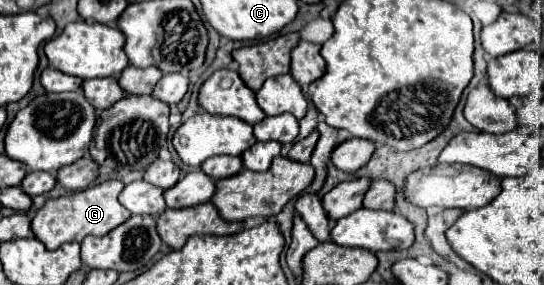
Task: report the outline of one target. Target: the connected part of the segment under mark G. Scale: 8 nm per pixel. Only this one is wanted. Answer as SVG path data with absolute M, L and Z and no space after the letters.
M103 181L95 187L87 187L83 191L59 197L59 199L49 199L33 217L31 229L35 237L47 247L47 249L57 249L63 243L69 241L83 241L85 235L107 235L111 229L121 225L131 217L131 213L119 203L119 193L125 185L121 181Z

